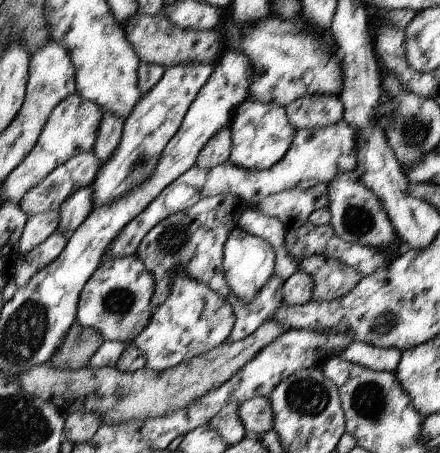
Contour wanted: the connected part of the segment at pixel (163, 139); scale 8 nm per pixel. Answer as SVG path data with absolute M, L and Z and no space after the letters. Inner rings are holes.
M195 62L166 68L165 75L144 94L125 120L121 141L111 160L99 168L99 174L91 184L94 208L111 203L130 192L155 171L163 150L179 131L185 114L201 88L209 81L213 70L214 65Z

